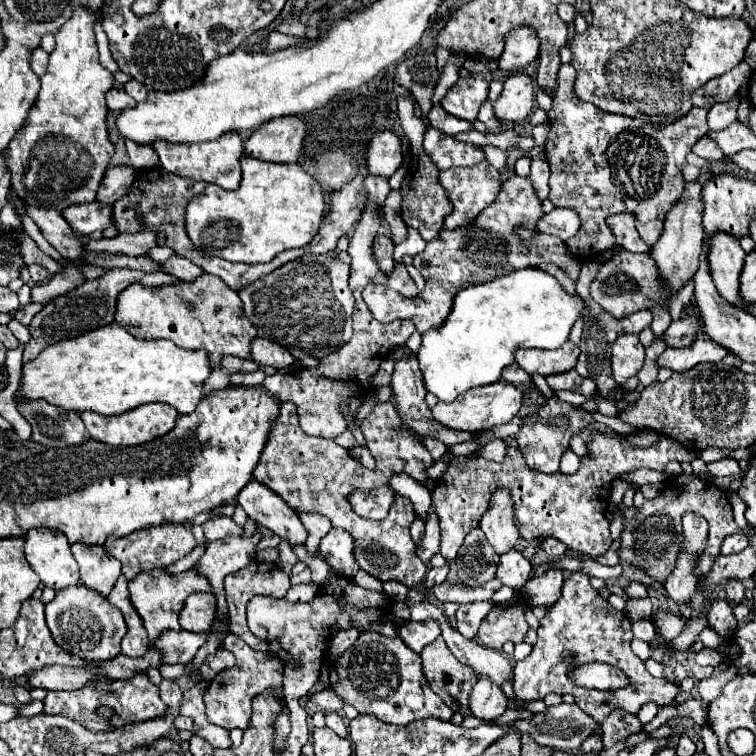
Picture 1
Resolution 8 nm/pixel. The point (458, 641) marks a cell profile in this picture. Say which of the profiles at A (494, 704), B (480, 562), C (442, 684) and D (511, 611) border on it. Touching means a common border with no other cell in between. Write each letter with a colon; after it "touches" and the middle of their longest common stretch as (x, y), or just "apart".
A: touches (490, 679)
B: apart
C: touches (457, 658)
D: touches (487, 646)

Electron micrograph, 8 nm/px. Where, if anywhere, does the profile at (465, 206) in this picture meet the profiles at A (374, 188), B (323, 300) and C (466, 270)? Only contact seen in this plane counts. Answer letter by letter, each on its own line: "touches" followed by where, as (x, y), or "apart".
A: apart
B: apart
C: touches (475, 215)

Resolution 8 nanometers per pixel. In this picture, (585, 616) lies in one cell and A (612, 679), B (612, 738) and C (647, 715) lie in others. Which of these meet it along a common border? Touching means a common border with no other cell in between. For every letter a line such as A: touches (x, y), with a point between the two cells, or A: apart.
A: touches (599, 689)
B: touches (619, 708)
C: touches (648, 702)

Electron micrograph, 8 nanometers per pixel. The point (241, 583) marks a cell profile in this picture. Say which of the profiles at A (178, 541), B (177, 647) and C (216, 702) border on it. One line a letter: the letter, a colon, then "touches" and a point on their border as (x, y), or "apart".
A: apart
B: apart
C: touches (247, 643)

